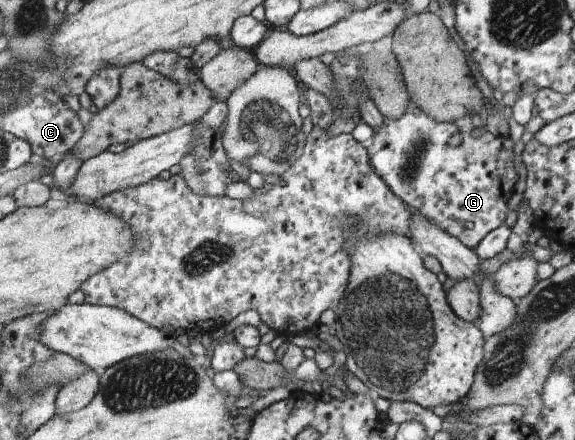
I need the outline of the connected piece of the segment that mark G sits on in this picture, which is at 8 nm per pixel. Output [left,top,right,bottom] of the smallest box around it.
[367,104,519,250]

